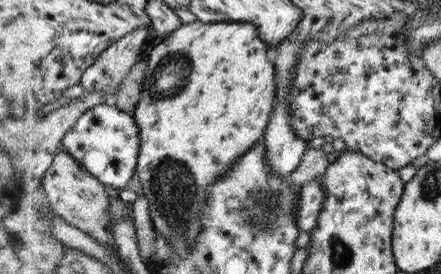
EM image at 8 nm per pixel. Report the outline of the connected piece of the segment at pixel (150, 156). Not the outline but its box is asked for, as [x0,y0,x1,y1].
[134,20,275,254]

